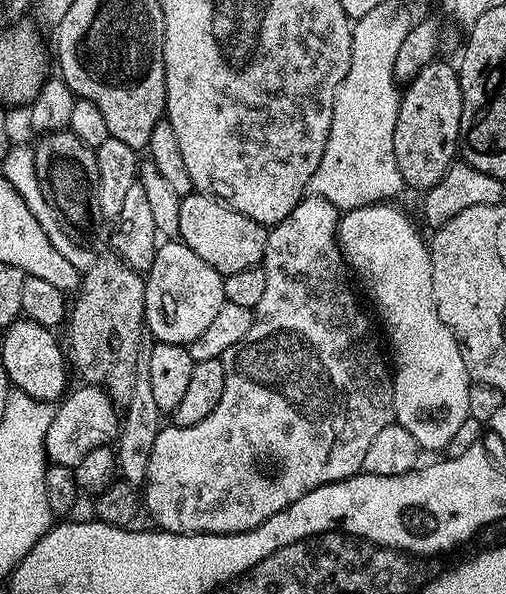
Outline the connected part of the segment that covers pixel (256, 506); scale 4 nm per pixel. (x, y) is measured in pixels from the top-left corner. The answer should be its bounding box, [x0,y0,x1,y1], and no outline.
[142,195,394,533]

